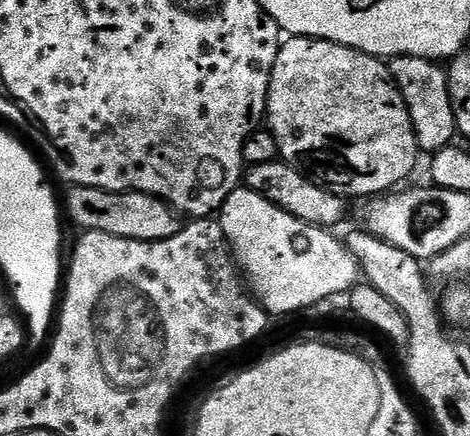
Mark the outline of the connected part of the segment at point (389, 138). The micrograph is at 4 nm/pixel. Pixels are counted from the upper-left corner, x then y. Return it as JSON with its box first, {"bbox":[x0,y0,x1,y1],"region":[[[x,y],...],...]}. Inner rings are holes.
{"bbox":[264,36,420,198],"region":[[[290,36],[283,39],[278,50],[276,66],[272,70],[270,89],[266,99],[266,110],[264,120],[268,125],[268,131],[276,138],[279,157],[286,162],[297,162],[311,177],[324,182],[325,187],[337,192],[343,198],[351,198],[350,196],[373,198],[389,193],[391,190],[397,189],[403,182],[406,182],[401,182],[401,180],[408,179],[410,171],[418,164],[420,149],[416,142],[416,134],[412,130],[412,118],[408,114],[408,106],[404,102],[400,90],[390,77],[389,67],[379,57],[369,56],[355,48],[349,48],[343,44],[333,44],[331,40],[313,40],[310,36]]]}

